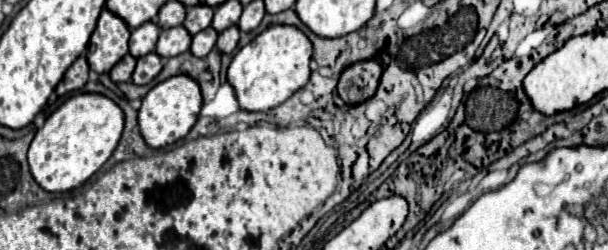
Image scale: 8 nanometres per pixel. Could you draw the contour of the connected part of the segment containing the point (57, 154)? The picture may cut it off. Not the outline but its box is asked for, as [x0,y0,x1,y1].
[28,93,124,193]

